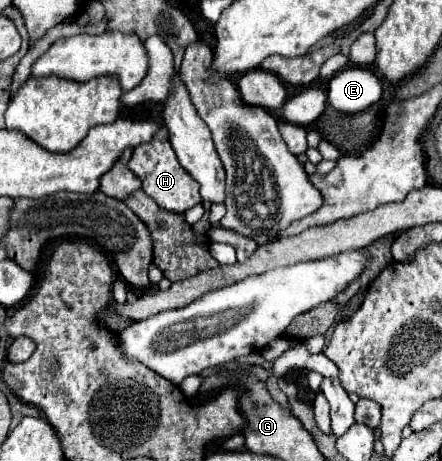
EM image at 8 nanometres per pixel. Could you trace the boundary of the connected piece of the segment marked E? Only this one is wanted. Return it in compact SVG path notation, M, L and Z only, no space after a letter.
M348 66L328 86L328 104L346 114L364 112L382 98L382 78L366 66Z

